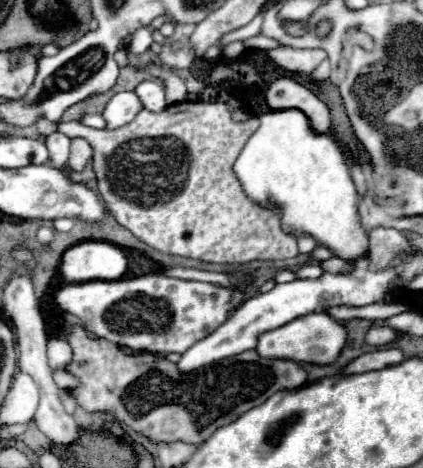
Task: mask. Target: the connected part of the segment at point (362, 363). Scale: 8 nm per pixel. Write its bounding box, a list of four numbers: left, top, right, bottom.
[344,347,404,375]

